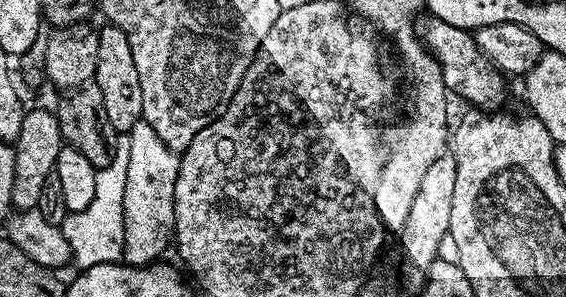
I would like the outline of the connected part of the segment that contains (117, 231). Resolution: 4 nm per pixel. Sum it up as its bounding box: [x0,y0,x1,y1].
[61,134,131,269]

